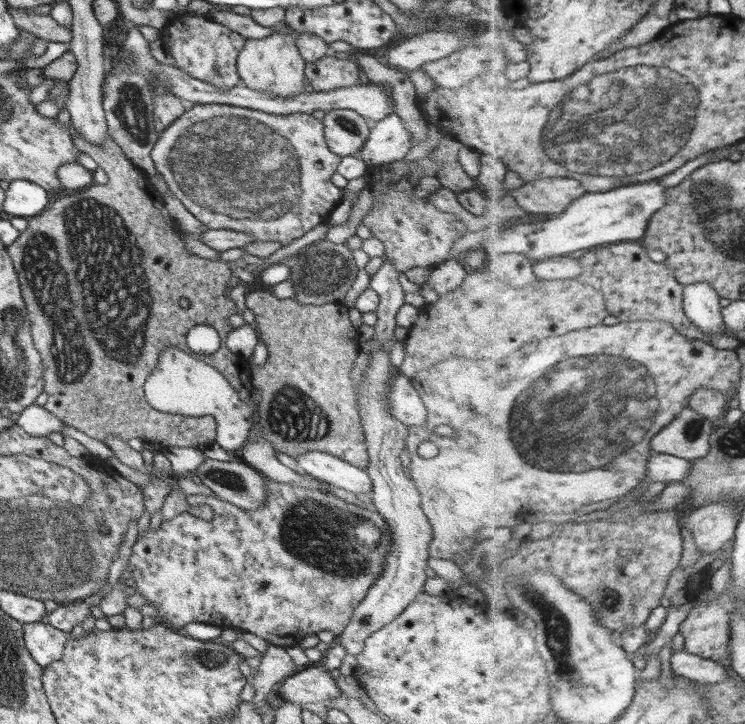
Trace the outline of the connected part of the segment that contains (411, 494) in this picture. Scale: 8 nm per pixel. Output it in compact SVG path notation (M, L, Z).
M392 343L371 354L363 382L359 384L358 402L359 414L365 433L369 465L367 473L373 482L372 500L377 513L388 522L389 534L392 537L392 552L386 558L384 572L376 580L364 600L358 604L350 623L338 636L336 643L344 646L348 654L357 656L363 650L365 640L384 625L389 624L401 614L406 606L416 599L423 591L427 576L425 574L430 558L430 544L433 540L433 530L429 518L424 514L420 504L420 494L416 486L410 482L406 469L401 465L399 454L405 448L409 427L396 420L389 413L389 404L385 400L385 392L390 379L398 372L389 357Z

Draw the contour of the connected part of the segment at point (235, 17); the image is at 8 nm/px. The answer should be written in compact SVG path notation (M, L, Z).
M231 10L222 12L209 11L204 16L214 22L227 26L230 30L241 34L247 39L254 38L256 40L260 40L261 38L270 36L273 32L275 32L275 30L298 36L298 33L296 33L295 30L285 22L279 23L274 27L265 27L258 24L250 15L240 15Z

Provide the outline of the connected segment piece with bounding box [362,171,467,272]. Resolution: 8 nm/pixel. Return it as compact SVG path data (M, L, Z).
M380 171L379 174L377 182L372 182L372 184L379 184L380 190L378 190L377 197L374 198L372 210L364 216L362 223L371 230L372 237L376 237L384 243L385 260L401 272L418 266L432 268L447 261L451 250L453 250L453 244L458 239L467 237L465 224L459 219L459 216L452 214L452 212L443 213L442 210L438 210L428 197L420 199L414 194L412 187L404 190L404 187L393 182L393 178L386 171Z

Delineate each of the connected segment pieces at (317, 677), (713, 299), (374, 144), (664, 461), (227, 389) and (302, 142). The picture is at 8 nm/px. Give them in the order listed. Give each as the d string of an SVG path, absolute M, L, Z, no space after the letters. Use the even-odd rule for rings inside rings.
M312 664L296 675L282 679L275 688L285 702L296 703L324 703L343 694L331 672L326 672L321 664Z
M709 282L685 285L685 311L703 333L712 336L727 332L722 315L722 295Z
M392 113L371 125L368 140L357 156L366 164L366 168L380 167L402 161L413 146L404 122L396 113Z
M655 451L650 466L646 480L651 480L651 482L664 481L665 483L684 482L684 478L691 475L693 462L672 454Z
M168 347L161 352L157 367L143 387L145 399L159 411L185 417L213 417L217 427L216 442L228 454L238 453L256 423L257 402L252 394L242 398L221 372L177 347Z
M194 104L192 110L182 114L160 134L158 141L151 150L151 157L154 161L154 168L157 168L157 172L164 176L164 180L170 189L167 193L168 196L182 202L191 214L206 225L206 228L233 230L254 235L256 241L275 242L277 246L286 246L295 238L304 236L308 230L316 228L318 224L326 223L332 210L342 200L341 188L330 181L332 174L337 172L342 158L328 148L324 136L324 124L321 120L316 120L311 114L294 113L278 116L270 112L260 112L252 110L252 108L241 108L233 105Z

